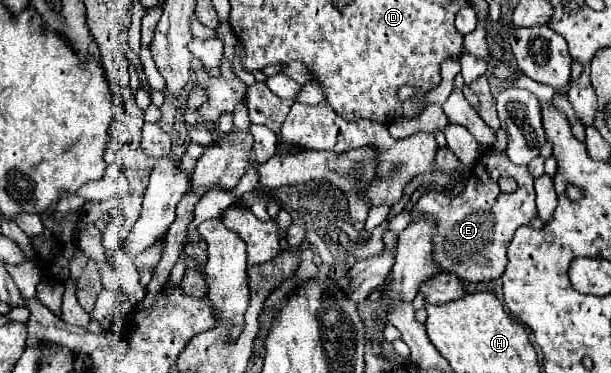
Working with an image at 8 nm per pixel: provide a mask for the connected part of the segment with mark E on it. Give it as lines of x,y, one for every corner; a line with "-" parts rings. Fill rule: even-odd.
487,149
479,155
477,163
471,169
471,175
459,195
447,195
447,193
435,193
427,191
421,195
417,205
413,207
413,221
421,217
421,213
433,215
439,219
439,233
435,237
435,263
439,265
441,273
453,273
461,281
491,281
503,275
503,269
507,265
507,245
513,237
513,233
521,225
529,225
531,219
537,217
535,207
535,189
533,189
533,175
523,165
513,165
505,151
497,153
493,149
-
499,177
513,177
517,181
517,189
513,193
501,193
499,191

